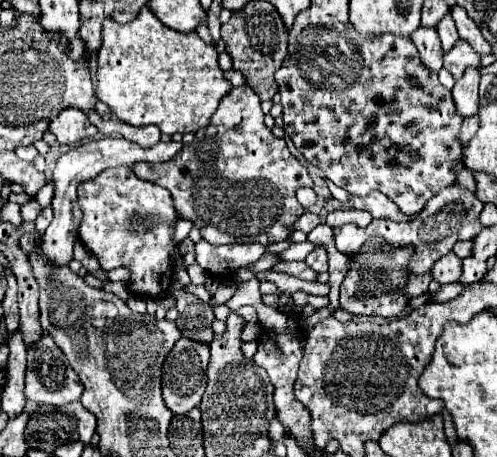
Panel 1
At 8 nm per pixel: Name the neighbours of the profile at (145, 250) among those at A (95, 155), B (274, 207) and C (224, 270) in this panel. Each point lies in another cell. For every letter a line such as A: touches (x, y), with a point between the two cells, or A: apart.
A: touches (84, 181)
B: touches (159, 185)
C: apart

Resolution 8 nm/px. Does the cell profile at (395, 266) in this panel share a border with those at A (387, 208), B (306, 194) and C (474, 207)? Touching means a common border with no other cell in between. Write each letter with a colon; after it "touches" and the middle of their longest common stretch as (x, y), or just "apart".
A: apart
B: apart
C: touches (392, 246)

